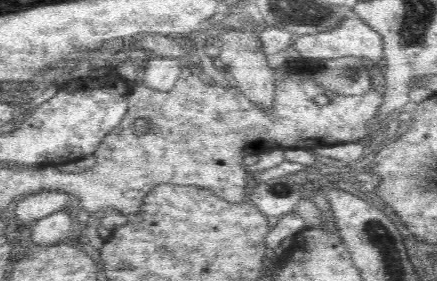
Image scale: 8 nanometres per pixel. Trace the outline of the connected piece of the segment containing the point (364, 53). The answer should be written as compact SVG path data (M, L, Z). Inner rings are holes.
M346 16L344 20L328 32L316 35L302 35L294 39L293 47L303 59L333 59L343 56L356 56L369 64L381 64L384 59L384 44L380 34L357 16Z

